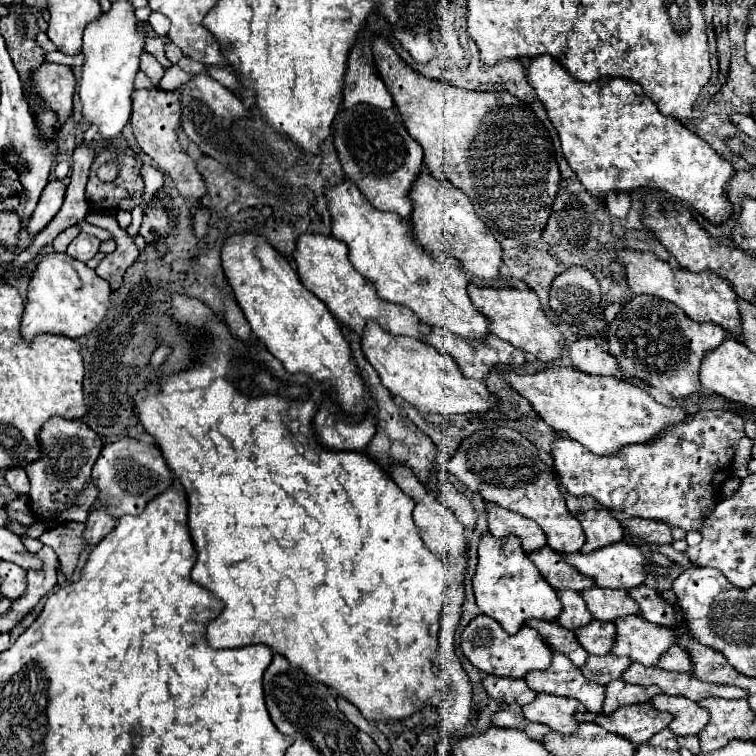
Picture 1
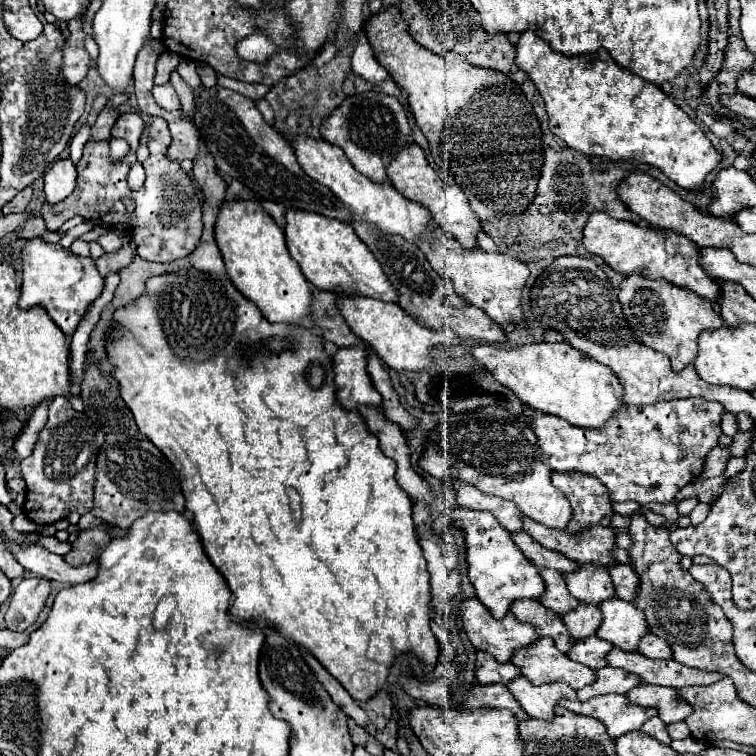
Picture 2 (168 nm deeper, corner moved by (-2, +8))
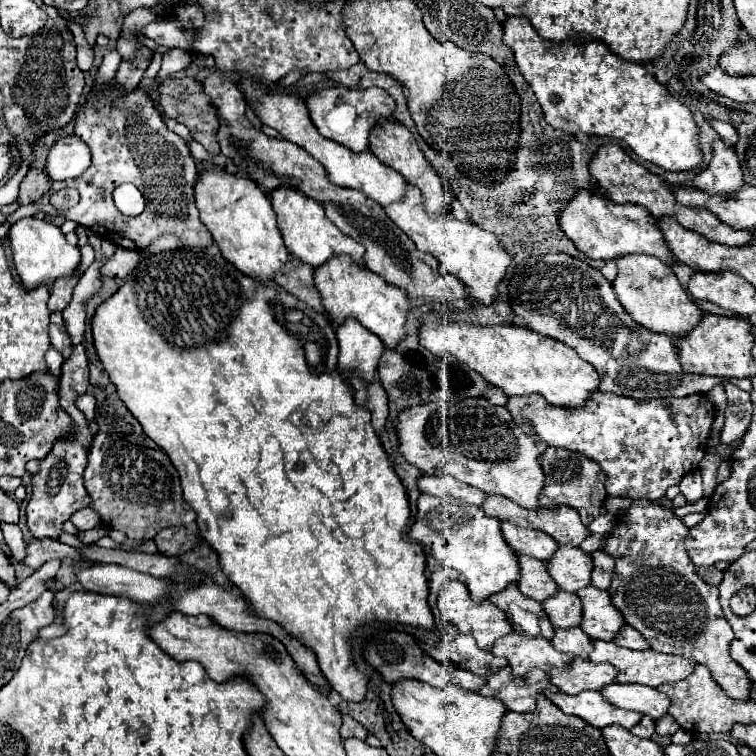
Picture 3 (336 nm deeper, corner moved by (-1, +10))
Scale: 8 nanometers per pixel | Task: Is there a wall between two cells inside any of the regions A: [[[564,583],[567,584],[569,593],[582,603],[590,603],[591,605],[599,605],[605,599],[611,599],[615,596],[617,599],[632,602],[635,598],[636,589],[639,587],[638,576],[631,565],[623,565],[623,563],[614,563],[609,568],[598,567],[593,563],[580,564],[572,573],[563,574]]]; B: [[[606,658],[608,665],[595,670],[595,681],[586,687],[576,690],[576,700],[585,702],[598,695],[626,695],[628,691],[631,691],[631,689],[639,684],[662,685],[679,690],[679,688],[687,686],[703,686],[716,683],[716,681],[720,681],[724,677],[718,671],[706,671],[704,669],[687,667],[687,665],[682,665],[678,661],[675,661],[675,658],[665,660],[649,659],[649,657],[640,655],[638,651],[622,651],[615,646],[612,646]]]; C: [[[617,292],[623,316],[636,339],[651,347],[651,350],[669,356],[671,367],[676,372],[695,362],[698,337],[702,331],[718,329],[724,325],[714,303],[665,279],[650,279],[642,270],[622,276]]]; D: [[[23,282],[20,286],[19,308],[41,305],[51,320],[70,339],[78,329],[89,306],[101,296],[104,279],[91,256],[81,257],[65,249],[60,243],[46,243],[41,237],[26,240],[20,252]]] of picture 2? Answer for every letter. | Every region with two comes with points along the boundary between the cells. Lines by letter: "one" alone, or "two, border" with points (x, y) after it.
A: two, border (608, 568), (607, 573), (610, 576), (614, 595)
B: two, border (608, 665), (627, 670), (634, 674), (642, 683)
C: one
D: one

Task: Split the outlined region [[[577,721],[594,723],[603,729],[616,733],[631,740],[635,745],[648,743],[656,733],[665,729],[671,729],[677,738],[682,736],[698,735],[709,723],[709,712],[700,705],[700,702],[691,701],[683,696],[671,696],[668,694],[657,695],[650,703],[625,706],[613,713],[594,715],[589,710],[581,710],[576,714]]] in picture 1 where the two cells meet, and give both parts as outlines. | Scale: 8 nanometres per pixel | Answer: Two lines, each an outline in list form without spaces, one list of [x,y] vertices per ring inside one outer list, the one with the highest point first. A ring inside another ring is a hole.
[[[657,695],[651,699],[650,705],[673,715],[673,722],[668,729],[671,729],[679,739],[682,736],[700,734],[709,723],[709,712],[700,705],[700,702],[691,701],[683,696]]]
[[[650,703],[625,706],[613,713],[594,715],[589,710],[576,714],[577,721],[594,723],[603,729],[631,740],[635,745],[648,743],[656,733],[667,729],[673,715],[657,710]]]

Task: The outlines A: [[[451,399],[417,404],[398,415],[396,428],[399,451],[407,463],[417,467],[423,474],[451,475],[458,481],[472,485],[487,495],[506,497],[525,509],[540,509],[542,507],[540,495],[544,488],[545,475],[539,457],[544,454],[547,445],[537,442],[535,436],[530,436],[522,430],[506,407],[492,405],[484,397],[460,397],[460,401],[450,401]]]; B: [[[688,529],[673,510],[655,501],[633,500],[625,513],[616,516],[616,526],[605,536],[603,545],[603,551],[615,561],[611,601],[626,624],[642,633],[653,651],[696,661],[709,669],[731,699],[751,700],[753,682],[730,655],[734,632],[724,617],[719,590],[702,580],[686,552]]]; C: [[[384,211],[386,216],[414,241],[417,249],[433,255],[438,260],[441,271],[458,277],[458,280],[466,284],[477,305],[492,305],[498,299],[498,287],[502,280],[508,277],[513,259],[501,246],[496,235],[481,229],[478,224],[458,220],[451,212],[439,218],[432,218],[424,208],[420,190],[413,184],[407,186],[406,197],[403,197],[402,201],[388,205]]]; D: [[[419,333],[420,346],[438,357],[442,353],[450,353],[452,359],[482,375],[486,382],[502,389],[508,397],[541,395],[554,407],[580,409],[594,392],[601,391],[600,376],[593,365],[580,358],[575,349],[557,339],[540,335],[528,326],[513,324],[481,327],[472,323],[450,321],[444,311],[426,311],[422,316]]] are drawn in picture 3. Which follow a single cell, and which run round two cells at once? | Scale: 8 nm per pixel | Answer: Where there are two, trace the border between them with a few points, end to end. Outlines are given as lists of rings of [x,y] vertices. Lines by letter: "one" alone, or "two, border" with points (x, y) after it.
A: one
B: one
C: one
D: one

